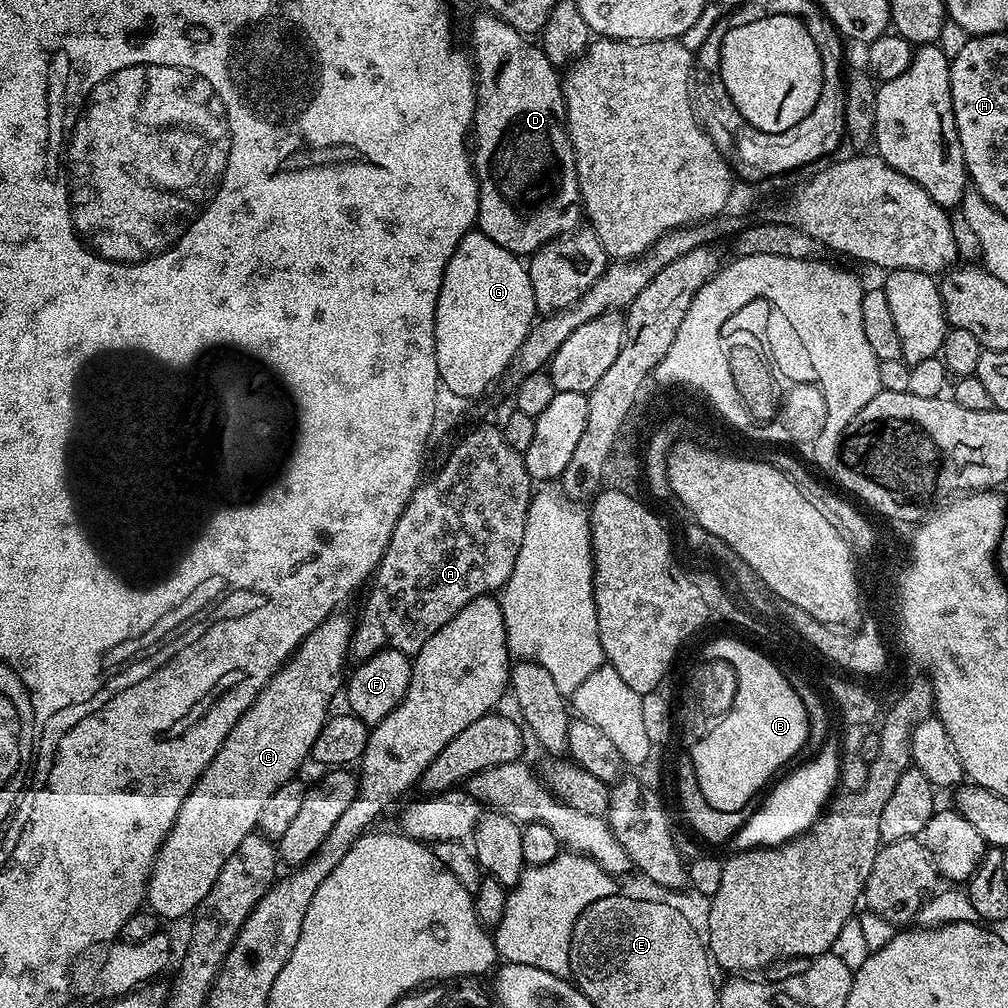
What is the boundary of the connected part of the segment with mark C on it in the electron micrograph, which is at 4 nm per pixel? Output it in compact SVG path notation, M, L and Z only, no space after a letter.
M333 614L325 618L316 629L310 633L305 640L296 647L296 651L289 656L288 661L280 667L277 672L270 678L270 682L260 691L258 698L246 710L246 714L242 714L242 718L238 718L238 722L230 730L230 734L222 742L222 746L218 750L218 754L214 754L214 758L210 762L210 766L198 778L198 782L190 790L190 794L186 794L186 798L182 802L182 806L176 815L174 826L170 830L170 834L162 842L162 846L156 851L156 861L152 863L152 873L148 875L148 891L146 893L146 904L151 911L155 912L161 921L164 920L180 920L191 917L196 907L202 902L202 898L206 898L206 894L210 894L210 886L214 886L214 882L218 878L218 874L222 874L222 866L226 866L226 862L230 858L230 854L234 854L234 850L238 850L238 846L242 846L242 838L253 835L257 831L256 823L262 814L262 806L266 806L266 801L270 799L270 794L274 794L274 790L278 790L278 786L282 786L287 780L293 779L297 775L296 772L312 755L312 747L318 738L318 734L322 730L322 726L328 721L332 704L332 695L336 691L341 691L342 676L340 680L340 671L344 668L344 663L350 660L350 649L352 646L352 633L354 631L353 621L347 620L341 614Z

